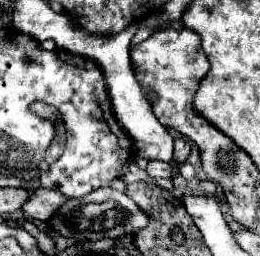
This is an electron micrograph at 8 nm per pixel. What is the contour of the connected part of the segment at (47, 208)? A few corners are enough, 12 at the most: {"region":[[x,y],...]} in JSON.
{"region":[[37,188],[21,212],[47,222],[67,198]]}

